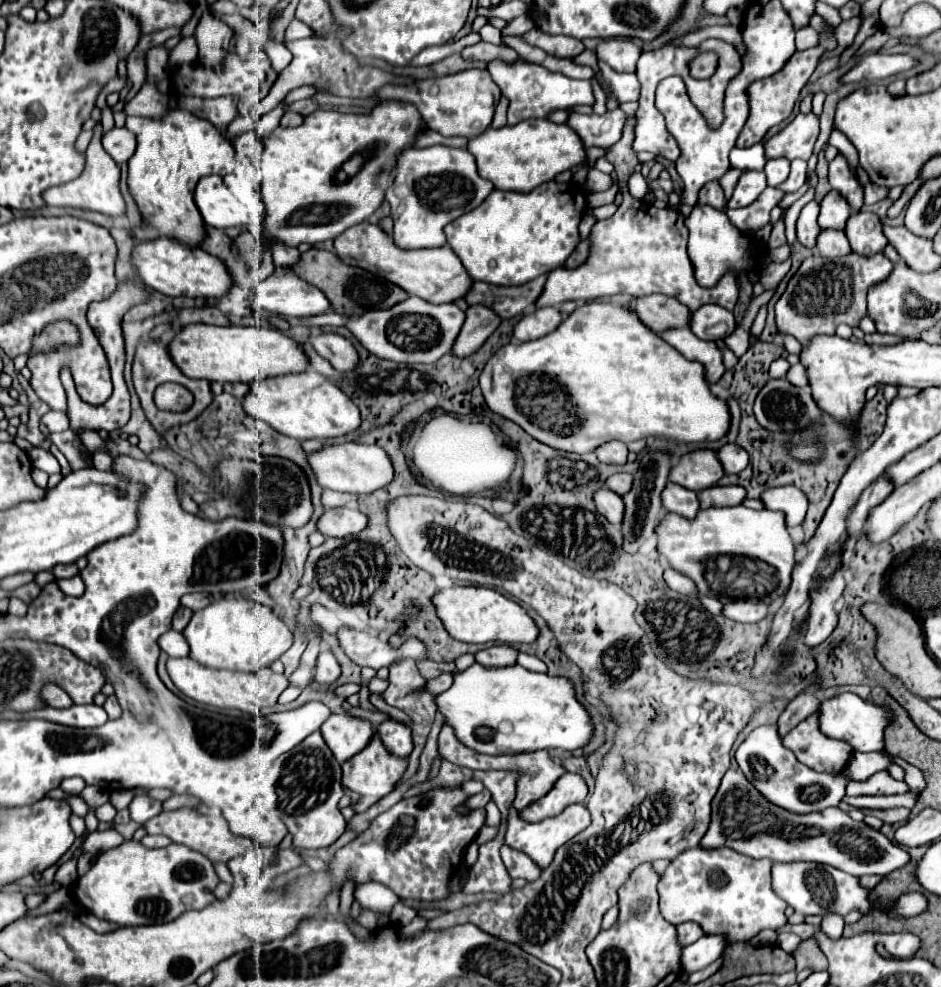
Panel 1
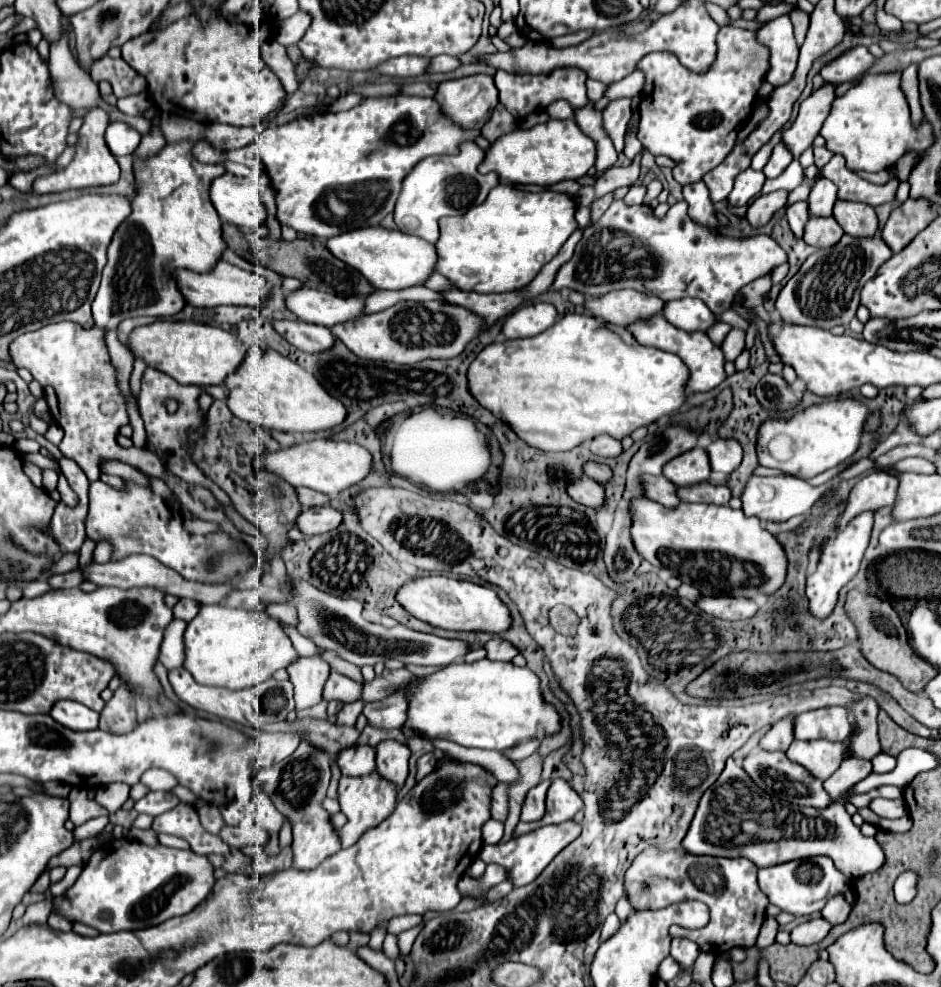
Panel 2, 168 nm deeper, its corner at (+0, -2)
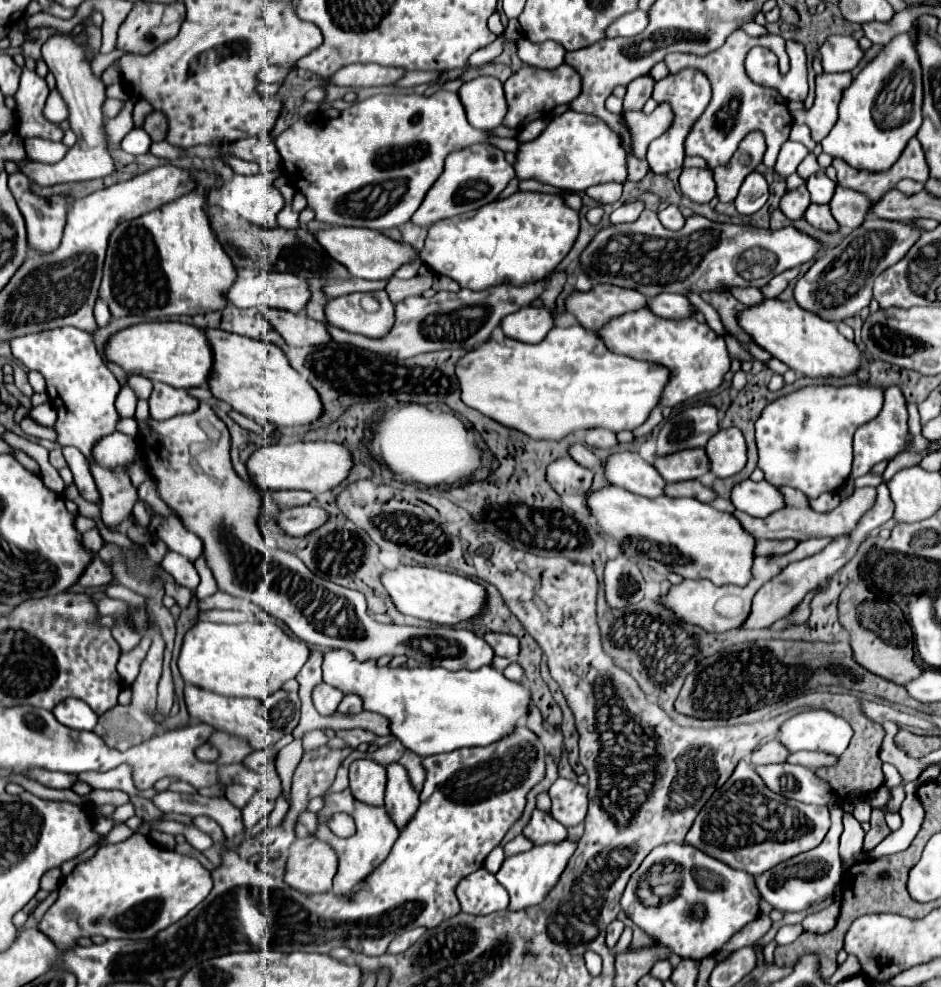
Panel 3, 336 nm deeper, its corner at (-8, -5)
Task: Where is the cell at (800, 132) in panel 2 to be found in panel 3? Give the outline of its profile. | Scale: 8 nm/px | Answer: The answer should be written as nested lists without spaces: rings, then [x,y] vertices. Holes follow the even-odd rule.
[[[836,72],[836,74],[818,74],[816,76],[816,100],[814,106],[806,112],[806,124],[812,130],[812,140],[820,142],[826,138],[830,128],[838,120],[838,104],[842,92],[850,86],[852,74],[850,72]]]

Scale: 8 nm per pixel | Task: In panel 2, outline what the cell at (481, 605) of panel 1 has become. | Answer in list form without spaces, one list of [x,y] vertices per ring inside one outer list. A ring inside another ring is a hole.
[[[438,575],[422,577],[406,583],[398,591],[396,599],[416,619],[448,631],[484,631],[498,635],[512,627],[512,615],[508,607],[500,601],[500,597],[490,587],[476,585],[470,581],[456,581]]]

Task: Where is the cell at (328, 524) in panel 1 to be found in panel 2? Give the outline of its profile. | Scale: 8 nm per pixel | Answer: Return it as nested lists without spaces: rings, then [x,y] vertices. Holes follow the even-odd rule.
[[[330,505],[306,509],[298,517],[298,529],[304,535],[322,535],[336,529],[342,523],[342,513]]]

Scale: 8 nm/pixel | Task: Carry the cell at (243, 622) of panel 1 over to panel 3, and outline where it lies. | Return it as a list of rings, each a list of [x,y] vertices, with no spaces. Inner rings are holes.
[[[256,620],[242,624],[198,622],[184,636],[178,668],[186,684],[222,696],[266,700],[270,694],[278,692],[286,680],[296,678],[308,654],[308,644],[288,636],[276,624],[262,624]]]

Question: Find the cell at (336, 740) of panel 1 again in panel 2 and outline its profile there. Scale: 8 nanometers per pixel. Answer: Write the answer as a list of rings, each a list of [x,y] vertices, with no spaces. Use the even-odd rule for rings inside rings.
[[[350,745],[350,749],[342,749],[342,753],[338,753],[336,763],[338,763],[342,775],[364,775],[376,767],[374,757],[376,757],[374,747]]]

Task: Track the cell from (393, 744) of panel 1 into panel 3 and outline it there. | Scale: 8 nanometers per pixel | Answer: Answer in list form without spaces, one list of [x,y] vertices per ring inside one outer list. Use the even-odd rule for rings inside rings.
[[[390,764],[388,768],[388,786],[386,786],[386,812],[390,820],[402,830],[416,814],[420,800],[418,792],[410,786],[408,774],[400,764]]]

